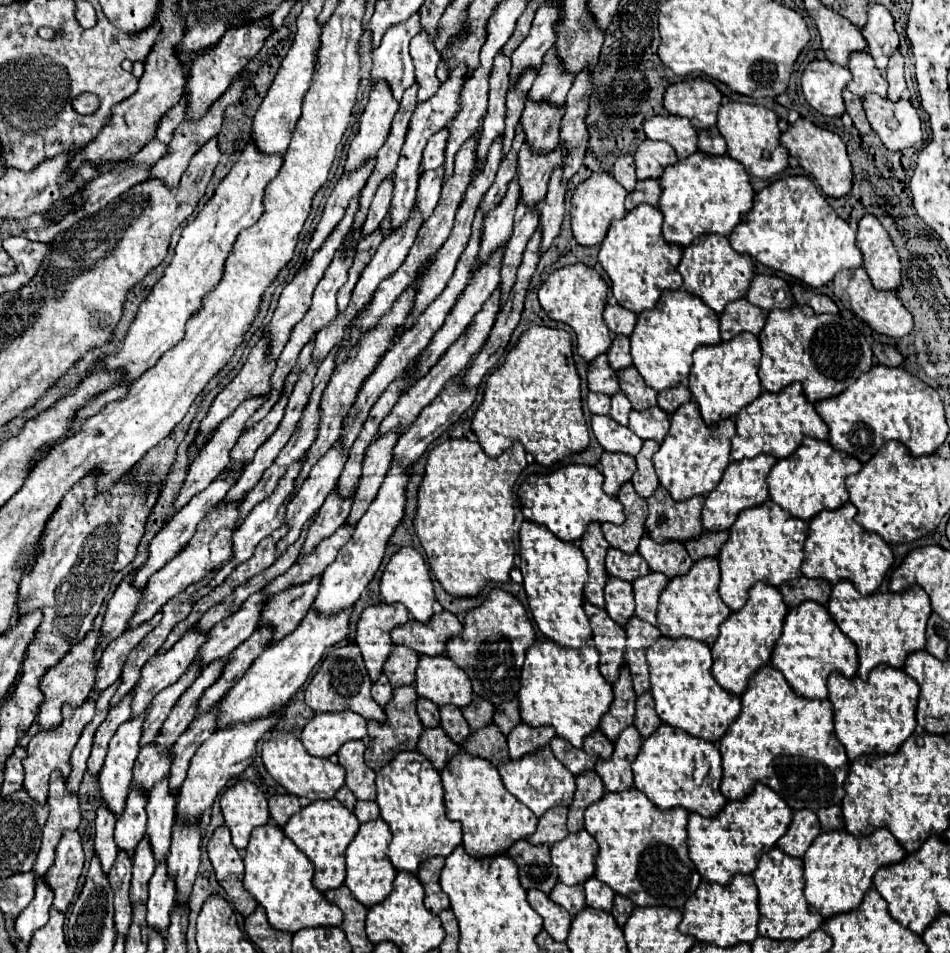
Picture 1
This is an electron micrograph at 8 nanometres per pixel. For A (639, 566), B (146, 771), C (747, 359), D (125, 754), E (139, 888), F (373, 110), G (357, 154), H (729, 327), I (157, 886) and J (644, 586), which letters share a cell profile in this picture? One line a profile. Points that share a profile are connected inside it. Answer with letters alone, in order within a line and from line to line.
A
B
C
D
E
F G
H
I
J

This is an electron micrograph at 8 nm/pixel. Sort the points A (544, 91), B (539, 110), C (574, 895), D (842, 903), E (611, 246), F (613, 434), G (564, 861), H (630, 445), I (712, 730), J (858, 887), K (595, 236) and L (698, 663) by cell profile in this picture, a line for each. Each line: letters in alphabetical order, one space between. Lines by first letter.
A
B
C
D J
E
F H
G
I L
K

